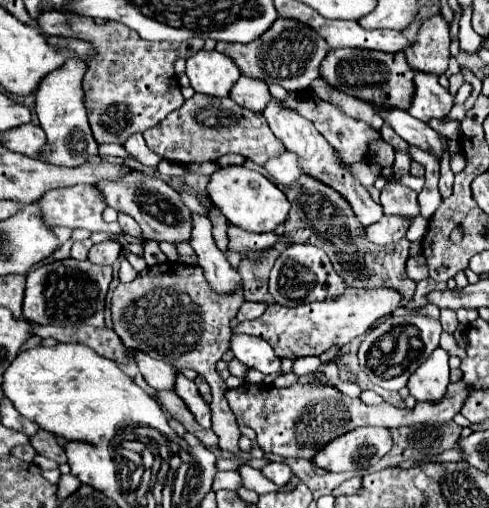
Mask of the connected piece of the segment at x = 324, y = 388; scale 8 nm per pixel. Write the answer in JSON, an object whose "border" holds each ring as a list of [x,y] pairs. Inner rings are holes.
{"border":[[[449,383],[443,401],[423,403],[417,401],[413,409],[397,409],[389,403],[381,403],[377,407],[365,405],[361,399],[353,399],[343,395],[339,389],[329,385],[291,385],[287,389],[277,389],[273,385],[241,385],[239,389],[229,389],[227,399],[229,405],[235,407],[239,425],[247,425],[257,433],[259,447],[269,455],[291,457],[291,459],[307,459],[311,461],[327,441],[341,437],[357,427],[401,427],[401,425],[417,425],[417,423],[445,423],[451,421],[463,407],[463,401],[469,393],[469,387],[459,383]]]}

